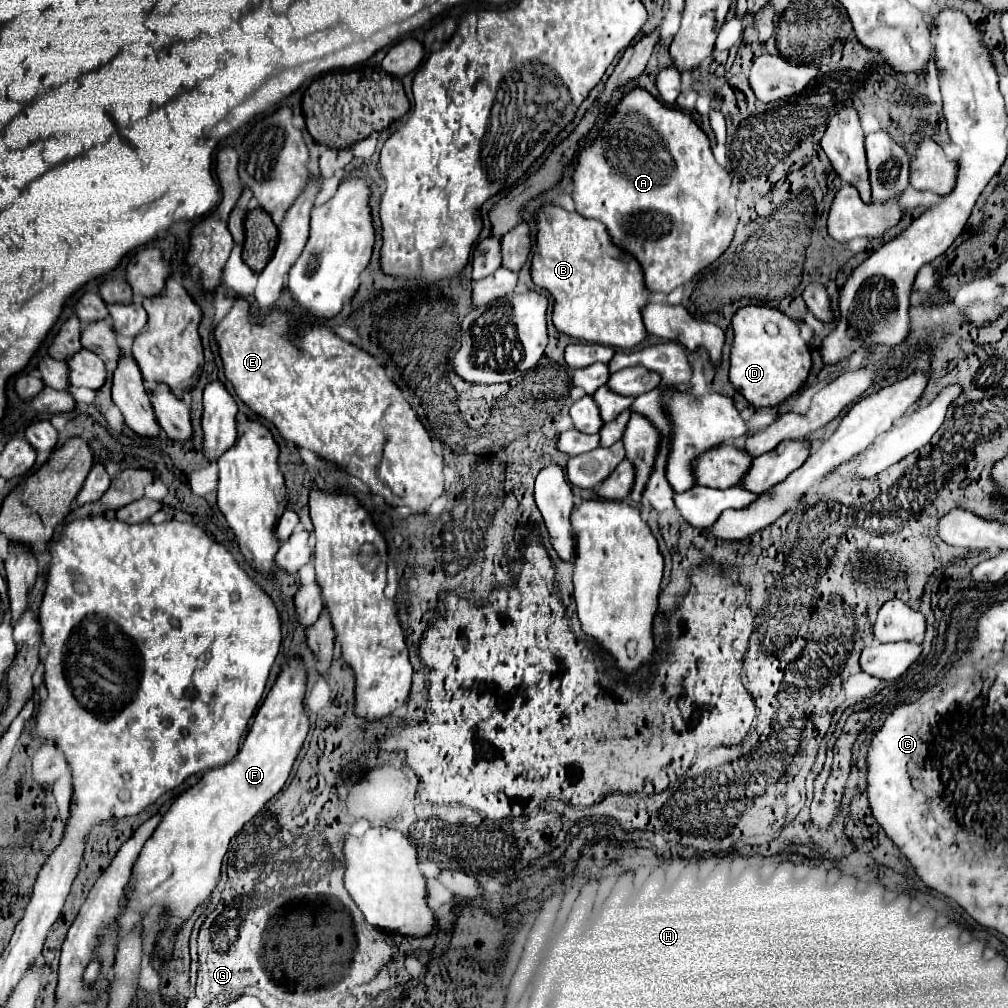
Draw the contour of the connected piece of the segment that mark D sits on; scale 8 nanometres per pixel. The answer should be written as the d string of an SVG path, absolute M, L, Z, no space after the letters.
M745 306L735 312L733 316L733 330L735 330L735 340L733 340L733 350L731 350L731 370L729 370L729 380L733 386L745 396L745 400L757 408L763 406L779 406L785 402L791 394L799 392L803 384L807 382L811 374L811 350L799 336L799 326L793 322L789 316L775 308L767 306Z

